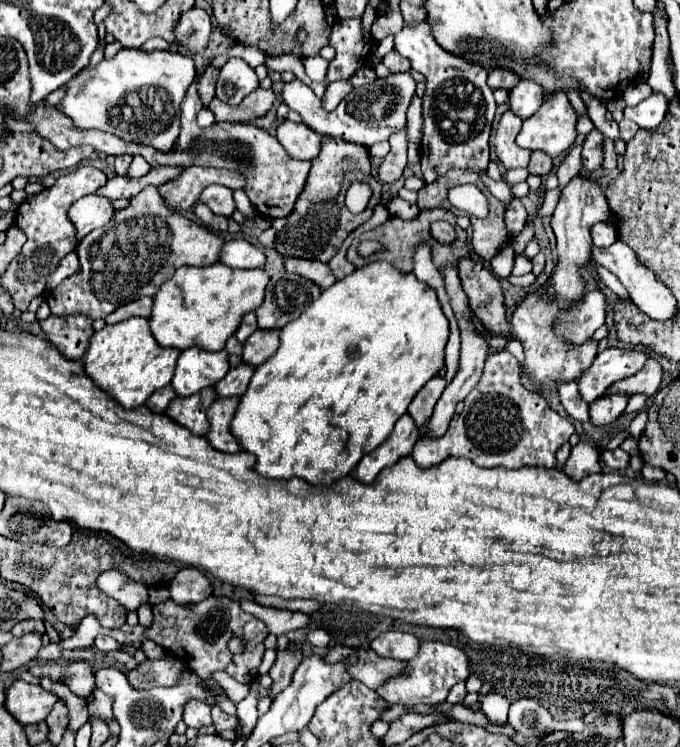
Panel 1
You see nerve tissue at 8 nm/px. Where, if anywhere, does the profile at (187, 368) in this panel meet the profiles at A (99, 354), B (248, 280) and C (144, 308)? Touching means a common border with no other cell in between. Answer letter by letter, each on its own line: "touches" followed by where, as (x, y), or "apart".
A: touches (173, 368)
B: touches (202, 348)
C: apart

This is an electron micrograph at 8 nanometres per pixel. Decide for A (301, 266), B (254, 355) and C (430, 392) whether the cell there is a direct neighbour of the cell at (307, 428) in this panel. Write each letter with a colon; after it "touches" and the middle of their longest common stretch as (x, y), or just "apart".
A: touches (330, 285)
B: touches (274, 351)
C: touches (418, 391)

